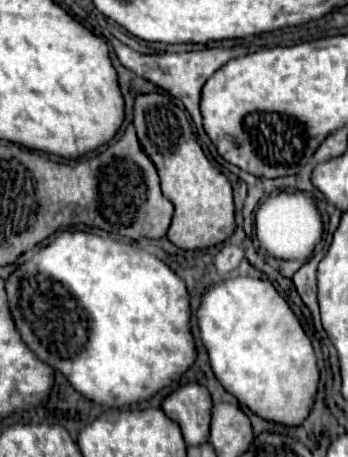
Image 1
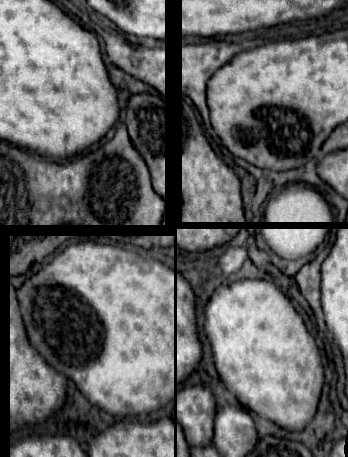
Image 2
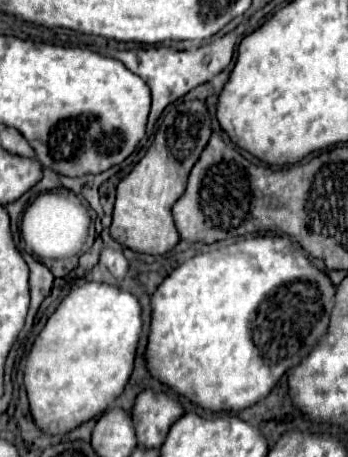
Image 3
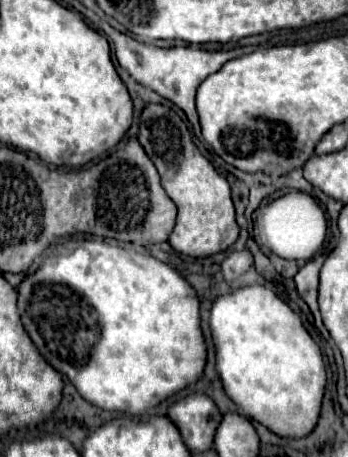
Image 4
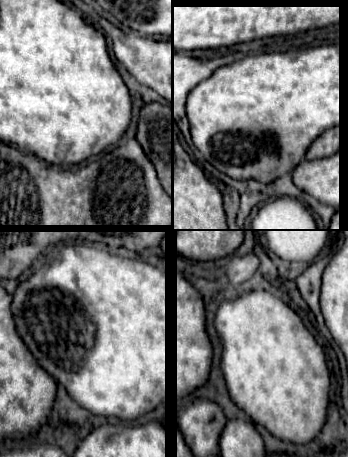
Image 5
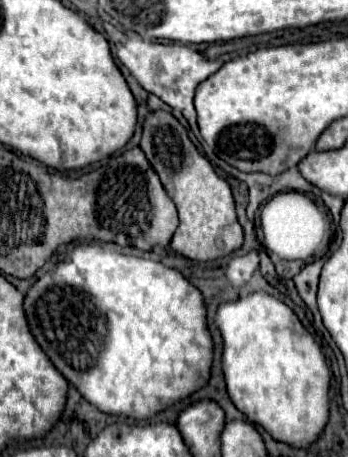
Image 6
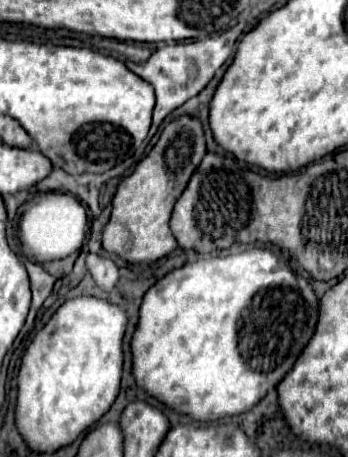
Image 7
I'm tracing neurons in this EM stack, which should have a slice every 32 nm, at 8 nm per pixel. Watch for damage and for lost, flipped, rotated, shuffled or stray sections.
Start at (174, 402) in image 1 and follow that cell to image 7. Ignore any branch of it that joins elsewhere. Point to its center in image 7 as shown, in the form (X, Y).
(145, 427)

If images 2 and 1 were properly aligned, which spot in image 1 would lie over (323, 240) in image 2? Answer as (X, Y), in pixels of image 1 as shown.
(321, 241)

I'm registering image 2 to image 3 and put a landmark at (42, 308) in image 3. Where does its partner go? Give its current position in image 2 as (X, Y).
(307, 307)

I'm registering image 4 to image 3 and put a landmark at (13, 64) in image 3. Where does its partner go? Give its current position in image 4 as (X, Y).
(334, 64)

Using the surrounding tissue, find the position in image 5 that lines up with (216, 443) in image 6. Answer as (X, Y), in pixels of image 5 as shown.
(218, 445)

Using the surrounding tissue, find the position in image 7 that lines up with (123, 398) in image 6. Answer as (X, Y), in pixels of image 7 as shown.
(224, 398)

